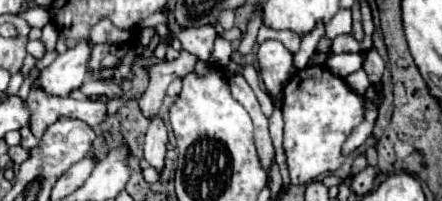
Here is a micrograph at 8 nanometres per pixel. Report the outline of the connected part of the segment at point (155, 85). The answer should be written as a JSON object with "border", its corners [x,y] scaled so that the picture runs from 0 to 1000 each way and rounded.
{"border":[[[410,249],[405,289],[391,308],[369,299],[369,308],[351,308],[351,318],[333,328],[337,428],[328,448],[328,488],[319,488],[319,507],[314,507],[328,577],[351,577],[360,557],[360,527],[378,468],[378,428],[396,388],[414,388],[419,368],[428,368],[441,338],[446,299],[450,299],[446,279]]]}

